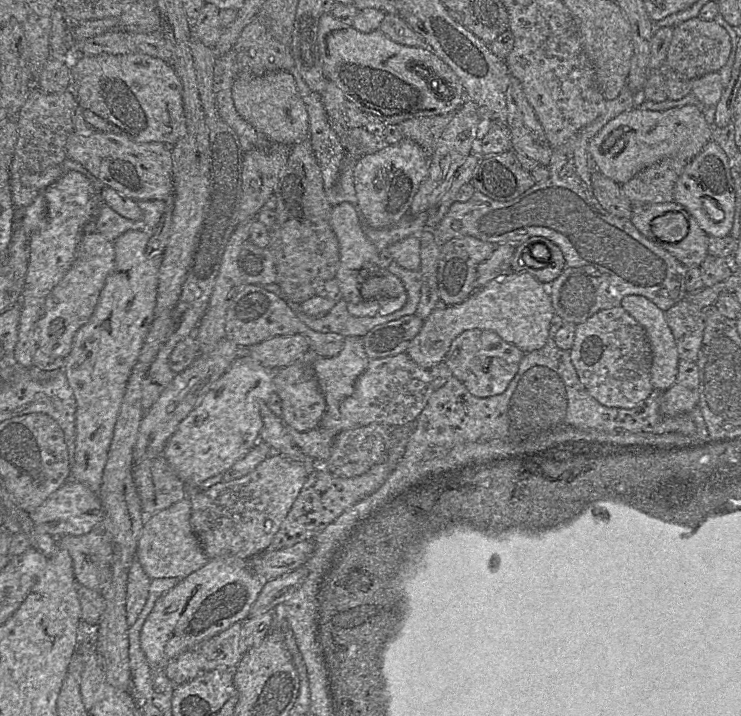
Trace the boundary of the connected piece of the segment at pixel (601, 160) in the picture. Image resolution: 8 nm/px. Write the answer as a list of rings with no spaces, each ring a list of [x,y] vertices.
[[[694,105],[663,111],[638,107],[610,120],[588,144],[588,154],[595,160],[597,171],[622,185],[641,170],[666,158],[690,162],[711,140],[711,127]]]

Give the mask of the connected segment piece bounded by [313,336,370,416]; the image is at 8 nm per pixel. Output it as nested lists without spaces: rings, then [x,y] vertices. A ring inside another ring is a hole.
[[[345,337],[341,352],[331,358],[318,358],[314,371],[319,388],[326,401],[326,413],[337,416],[342,401],[352,395],[358,377],[367,369],[368,358],[363,337]]]

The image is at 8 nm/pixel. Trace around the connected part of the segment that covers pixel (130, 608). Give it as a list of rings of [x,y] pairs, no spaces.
[[[135,559],[128,572],[126,596],[126,621],[132,626],[142,611],[148,597],[151,579]]]

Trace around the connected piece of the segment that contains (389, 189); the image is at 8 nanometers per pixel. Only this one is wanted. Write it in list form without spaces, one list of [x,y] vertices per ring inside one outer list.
[[[404,139],[373,154],[362,155],[354,166],[358,211],[366,227],[383,229],[398,223],[409,211],[412,200],[426,179],[430,156],[414,141]]]

